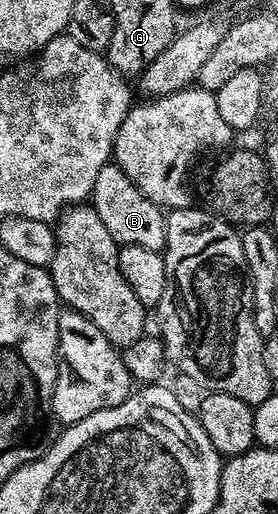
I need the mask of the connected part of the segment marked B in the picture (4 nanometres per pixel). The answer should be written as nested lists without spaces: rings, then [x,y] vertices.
[[[115,164],[99,168],[91,195],[94,212],[103,220],[107,232],[117,241],[118,247],[138,246],[164,251],[165,248],[165,215],[166,211],[151,201],[129,177]]]

